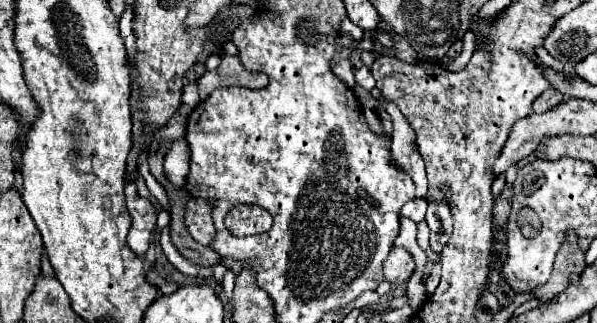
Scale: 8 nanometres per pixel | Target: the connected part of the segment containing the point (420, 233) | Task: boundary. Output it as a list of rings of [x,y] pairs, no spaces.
[[[421,221],[417,227],[419,227],[417,229],[417,241],[419,241],[421,249],[427,251],[427,253],[431,253],[431,249],[429,249],[429,229],[427,229],[427,223]]]

